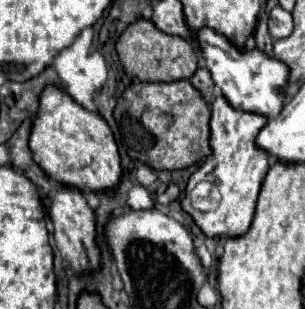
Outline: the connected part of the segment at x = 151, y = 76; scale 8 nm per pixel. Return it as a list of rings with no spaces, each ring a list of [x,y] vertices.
[[[136,20],[130,24],[116,42],[118,60],[124,66],[126,74],[140,78],[142,82],[172,82],[172,80],[188,80],[198,68],[198,56],[194,46],[180,38],[170,36],[158,30],[150,20]]]

